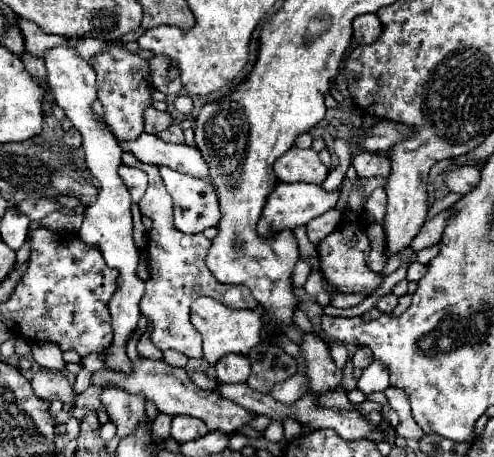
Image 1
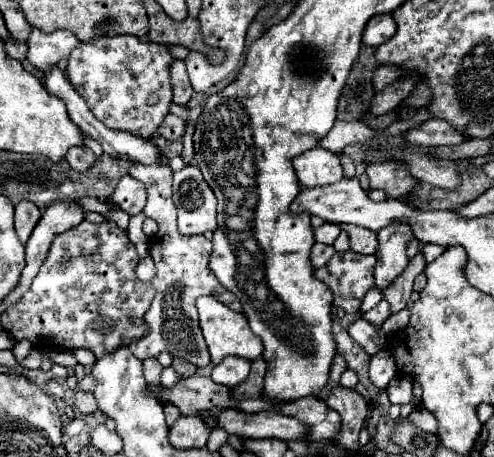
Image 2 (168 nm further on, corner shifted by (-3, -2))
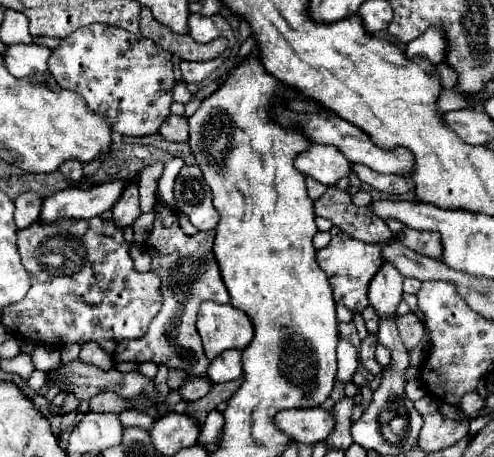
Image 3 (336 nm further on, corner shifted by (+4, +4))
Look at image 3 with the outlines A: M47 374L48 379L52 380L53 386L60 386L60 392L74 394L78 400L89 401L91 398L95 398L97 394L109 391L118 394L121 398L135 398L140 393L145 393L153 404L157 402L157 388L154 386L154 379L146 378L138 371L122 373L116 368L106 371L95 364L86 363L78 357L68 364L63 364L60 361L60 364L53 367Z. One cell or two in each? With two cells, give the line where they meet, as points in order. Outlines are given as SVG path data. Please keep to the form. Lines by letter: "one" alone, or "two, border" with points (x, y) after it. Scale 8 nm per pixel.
A: one

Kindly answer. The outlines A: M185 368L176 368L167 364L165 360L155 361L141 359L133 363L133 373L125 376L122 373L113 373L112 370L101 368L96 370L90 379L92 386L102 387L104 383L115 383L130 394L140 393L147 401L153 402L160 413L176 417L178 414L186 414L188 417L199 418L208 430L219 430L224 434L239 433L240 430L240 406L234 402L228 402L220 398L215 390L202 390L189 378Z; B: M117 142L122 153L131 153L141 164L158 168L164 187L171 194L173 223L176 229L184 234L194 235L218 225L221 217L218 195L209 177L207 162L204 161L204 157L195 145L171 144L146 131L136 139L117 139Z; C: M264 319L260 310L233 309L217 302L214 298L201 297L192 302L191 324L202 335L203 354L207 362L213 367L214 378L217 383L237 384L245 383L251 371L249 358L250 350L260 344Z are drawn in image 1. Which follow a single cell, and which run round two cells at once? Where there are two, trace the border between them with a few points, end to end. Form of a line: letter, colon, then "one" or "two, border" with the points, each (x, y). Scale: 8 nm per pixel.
A: one
B: two, border (158, 168), (161, 165), (165, 165), (178, 171), (191, 173), (210, 182)
C: two, border (246, 356), (233, 352), (227, 353), (212, 366)

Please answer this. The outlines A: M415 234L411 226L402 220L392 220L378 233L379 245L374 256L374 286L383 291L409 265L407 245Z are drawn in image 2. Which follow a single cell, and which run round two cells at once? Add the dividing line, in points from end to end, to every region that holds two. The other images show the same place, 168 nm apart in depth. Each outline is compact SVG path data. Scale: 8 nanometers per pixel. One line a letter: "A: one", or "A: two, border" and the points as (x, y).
A: one

